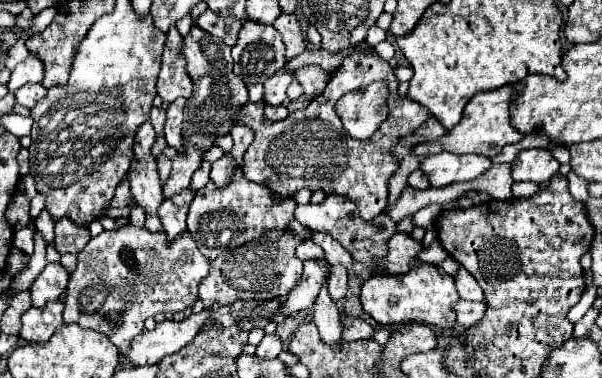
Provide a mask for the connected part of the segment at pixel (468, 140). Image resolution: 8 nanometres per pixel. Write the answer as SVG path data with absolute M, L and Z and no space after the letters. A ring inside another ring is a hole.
M504 85L496 91L480 91L476 93L464 107L464 115L460 123L450 129L444 137L436 141L424 141L418 143L412 153L414 155L434 155L434 153L456 153L456 155L466 155L466 153L476 153L484 157L494 157L502 151L504 145L518 143L522 139L522 133L518 133L510 125L510 99L512 99L512 85Z

